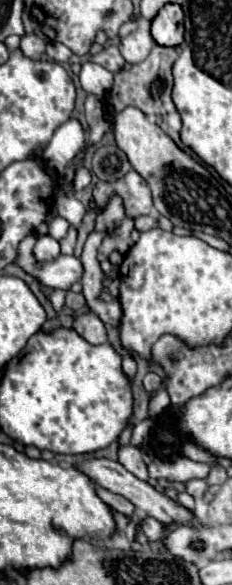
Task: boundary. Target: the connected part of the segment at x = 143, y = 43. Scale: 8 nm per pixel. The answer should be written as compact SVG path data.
M142 19L140 27L138 27L134 33L130 33L130 35L124 37L124 39L120 39L118 49L120 49L122 57L124 57L128 63L134 65L134 63L140 63L142 59L146 59L146 55L150 53L152 45L154 45L154 39L152 39L152 35L150 35L150 23Z

